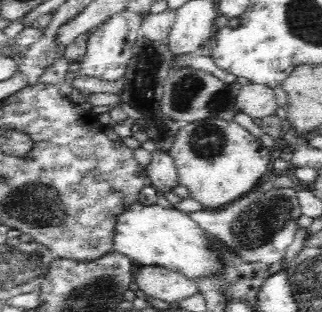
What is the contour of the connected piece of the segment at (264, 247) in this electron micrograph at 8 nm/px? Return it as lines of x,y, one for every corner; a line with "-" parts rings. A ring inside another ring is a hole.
290,187
248,191
245,195
221,208
202,209
188,213
205,233
216,237
223,246
237,250
249,262
271,265
283,260
287,247
299,230
299,217
303,215
298,191

